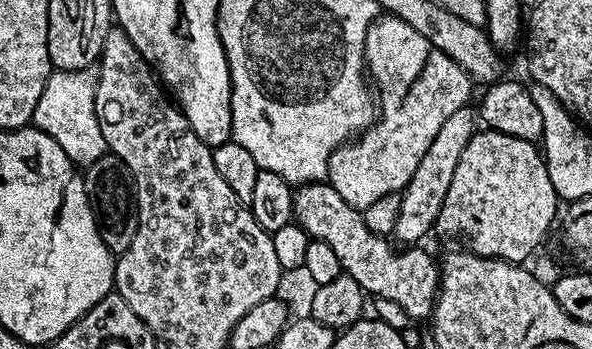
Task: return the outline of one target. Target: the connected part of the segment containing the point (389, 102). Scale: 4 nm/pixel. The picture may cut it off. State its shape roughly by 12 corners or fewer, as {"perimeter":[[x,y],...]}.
{"perimeter":[[378,16],[368,130],[330,156],[359,211],[401,194],[473,79],[411,24]]}

